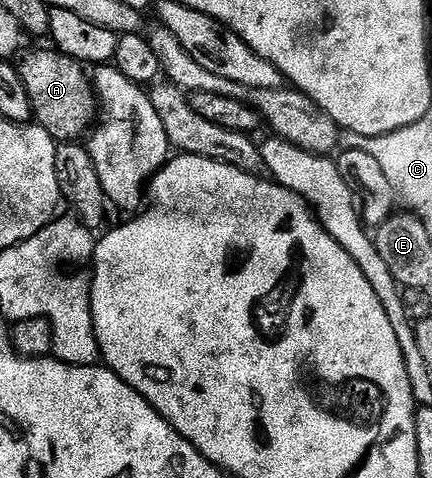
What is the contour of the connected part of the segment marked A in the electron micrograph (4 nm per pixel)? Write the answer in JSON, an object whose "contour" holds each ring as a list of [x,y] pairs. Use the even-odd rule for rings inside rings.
{"contour":[[[39,48],[36,52],[24,51],[17,67],[25,82],[25,90],[29,90],[34,121],[47,130],[56,143],[75,142],[82,139],[81,136],[85,136],[96,121],[99,107],[95,85],[88,69],[78,60],[47,48]]]}

